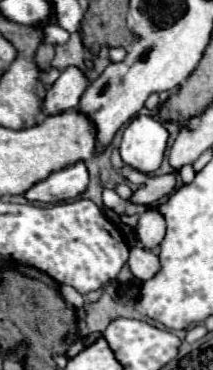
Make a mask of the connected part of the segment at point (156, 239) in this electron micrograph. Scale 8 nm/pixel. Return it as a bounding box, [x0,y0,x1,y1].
[136,210,166,250]

